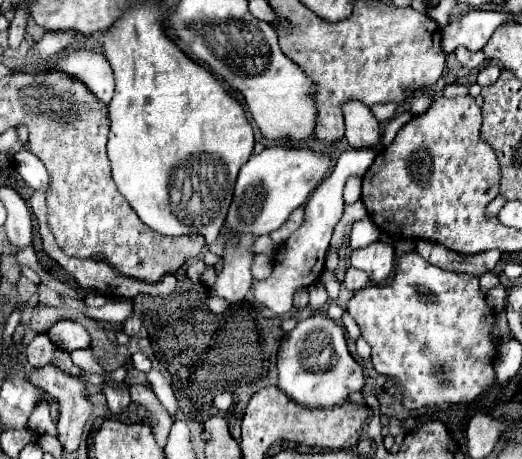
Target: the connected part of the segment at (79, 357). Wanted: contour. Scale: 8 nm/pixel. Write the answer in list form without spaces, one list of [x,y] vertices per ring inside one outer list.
[[[90,349],[74,350],[70,356],[74,364],[83,370],[104,376],[105,370],[97,363]]]

